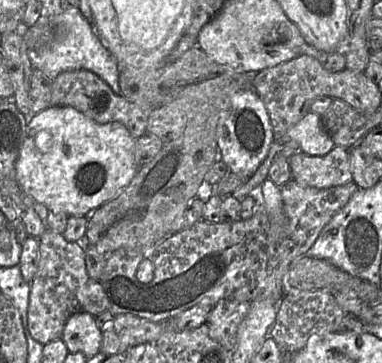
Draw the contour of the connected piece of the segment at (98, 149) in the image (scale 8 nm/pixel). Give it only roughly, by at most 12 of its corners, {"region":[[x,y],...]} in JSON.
{"region":[[72,107],[29,115],[21,189],[88,217],[139,169],[136,139]]}

